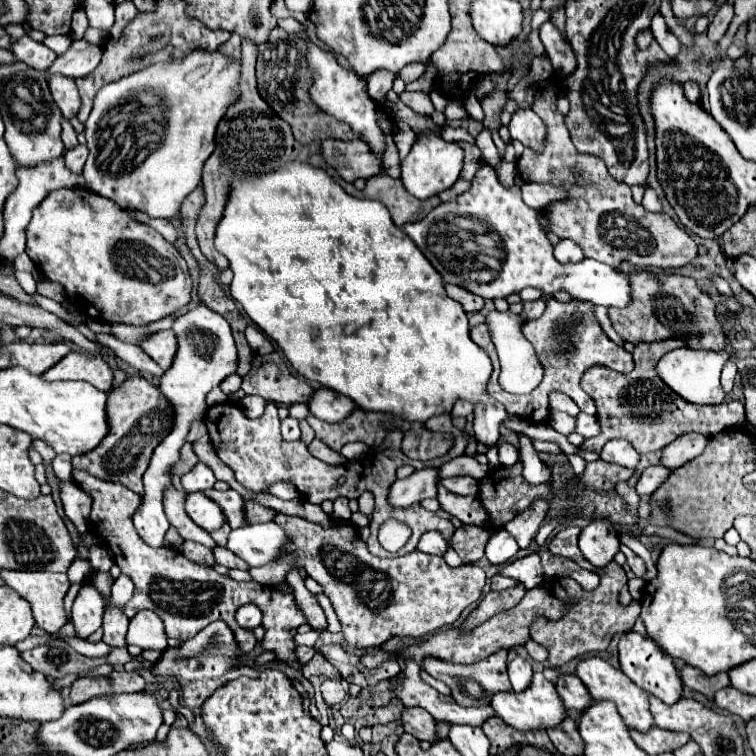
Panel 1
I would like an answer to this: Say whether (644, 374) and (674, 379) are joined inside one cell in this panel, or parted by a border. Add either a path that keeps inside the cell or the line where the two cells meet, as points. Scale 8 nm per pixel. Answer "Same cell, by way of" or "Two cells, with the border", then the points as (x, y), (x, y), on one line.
Two cells, with the border (682, 346), (664, 354), (657, 361), (655, 371), (662, 379), (662, 382), (680, 396), (681, 399), (692, 404), (716, 405), (725, 402)

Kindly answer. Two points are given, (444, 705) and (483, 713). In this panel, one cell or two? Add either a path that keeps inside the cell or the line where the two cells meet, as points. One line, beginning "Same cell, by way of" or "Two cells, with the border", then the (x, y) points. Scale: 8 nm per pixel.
Same cell, by way of (477, 715)

